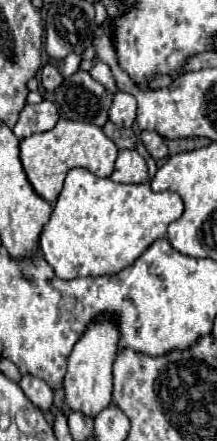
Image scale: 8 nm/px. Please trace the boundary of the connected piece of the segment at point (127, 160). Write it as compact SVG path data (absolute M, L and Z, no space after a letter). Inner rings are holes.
M124 149L118 153L116 169L110 179L116 183L144 183L148 179L146 161L140 157L138 151Z

